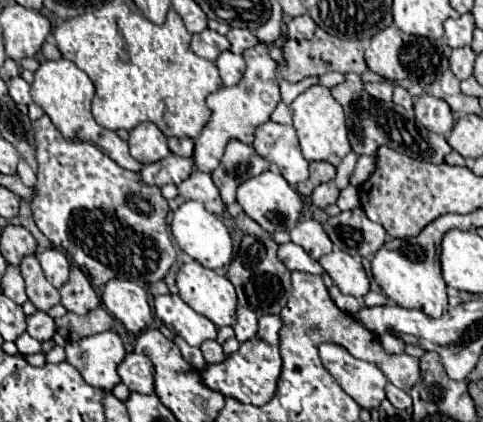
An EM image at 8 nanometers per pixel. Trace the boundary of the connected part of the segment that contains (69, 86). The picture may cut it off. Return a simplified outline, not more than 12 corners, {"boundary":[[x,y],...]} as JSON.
{"boundary":[[43,61],[33,101],[67,139],[99,145],[139,171],[115,131],[91,115],[95,87],[73,61]]}

